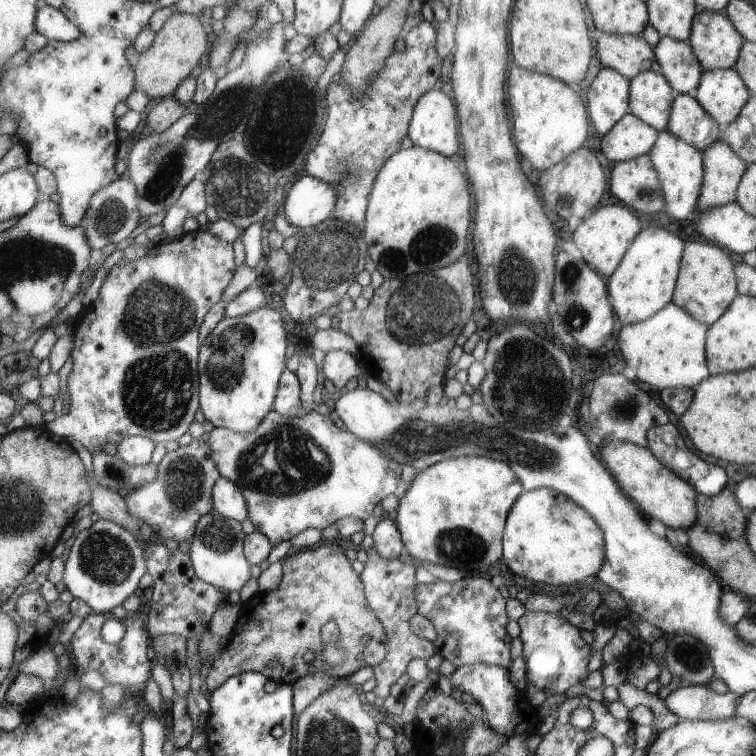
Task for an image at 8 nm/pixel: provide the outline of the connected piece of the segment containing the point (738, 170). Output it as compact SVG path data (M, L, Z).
M717 141L703 152L703 166L705 174L697 212L704 213L737 202L739 185L748 165L732 148Z

